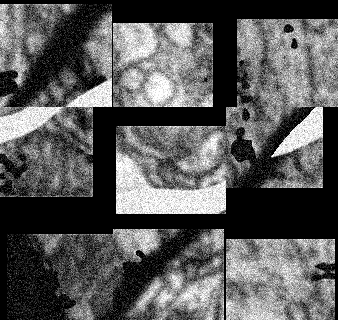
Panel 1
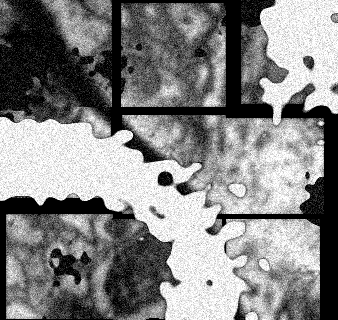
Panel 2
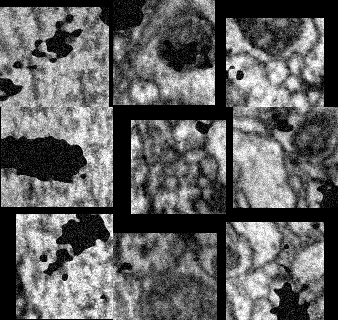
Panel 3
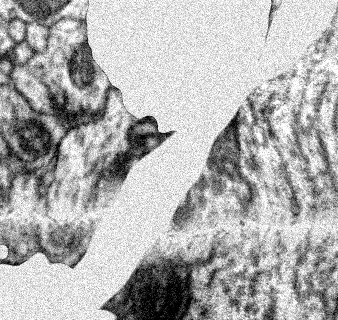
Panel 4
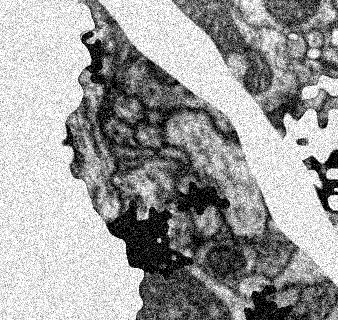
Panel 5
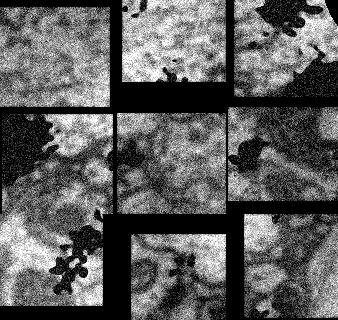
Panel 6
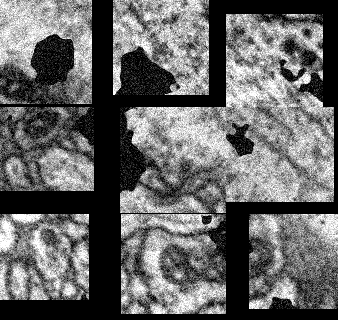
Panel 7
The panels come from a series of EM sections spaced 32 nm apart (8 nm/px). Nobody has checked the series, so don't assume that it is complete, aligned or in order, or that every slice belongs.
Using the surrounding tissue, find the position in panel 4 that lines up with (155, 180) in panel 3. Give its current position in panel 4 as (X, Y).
(235, 182)

